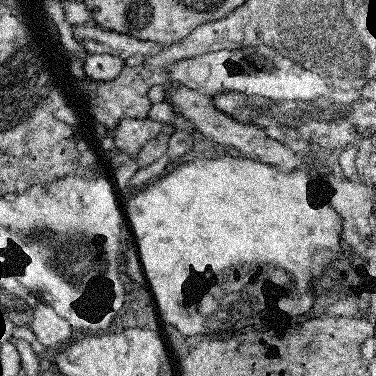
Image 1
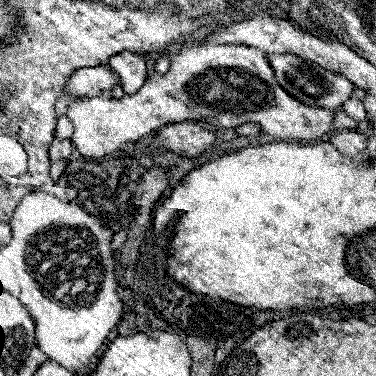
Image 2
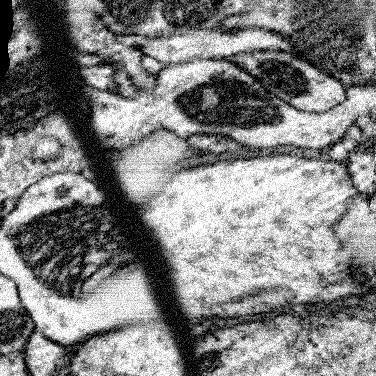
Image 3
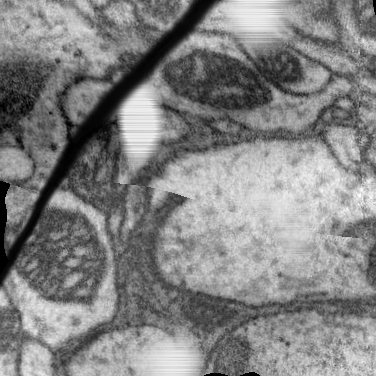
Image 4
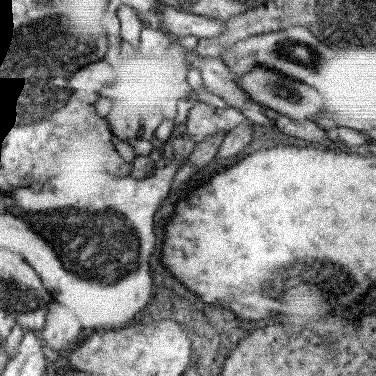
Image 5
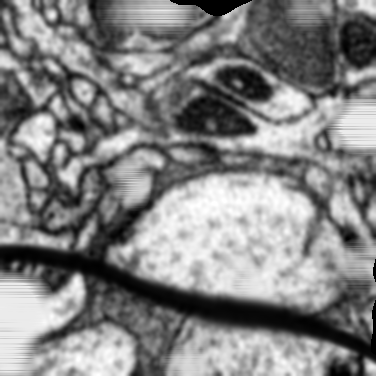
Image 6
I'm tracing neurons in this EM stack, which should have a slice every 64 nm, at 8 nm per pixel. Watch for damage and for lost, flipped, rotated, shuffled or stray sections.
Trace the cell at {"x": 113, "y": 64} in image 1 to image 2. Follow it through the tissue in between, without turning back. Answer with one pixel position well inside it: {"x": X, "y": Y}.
{"x": 132, "y": 67}

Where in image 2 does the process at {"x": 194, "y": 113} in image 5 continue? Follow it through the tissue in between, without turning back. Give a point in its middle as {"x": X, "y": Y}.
{"x": 183, "y": 139}

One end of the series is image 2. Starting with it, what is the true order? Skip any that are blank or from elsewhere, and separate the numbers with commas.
2, 4, 3, 6, 5, 1

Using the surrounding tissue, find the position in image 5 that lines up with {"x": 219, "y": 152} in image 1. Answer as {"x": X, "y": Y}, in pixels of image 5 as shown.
{"x": 283, "y": 141}

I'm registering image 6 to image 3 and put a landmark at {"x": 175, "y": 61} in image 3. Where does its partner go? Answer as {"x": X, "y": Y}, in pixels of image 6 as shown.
{"x": 152, "y": 77}

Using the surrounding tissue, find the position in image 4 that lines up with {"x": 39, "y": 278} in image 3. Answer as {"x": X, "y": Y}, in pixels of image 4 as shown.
{"x": 23, "y": 278}

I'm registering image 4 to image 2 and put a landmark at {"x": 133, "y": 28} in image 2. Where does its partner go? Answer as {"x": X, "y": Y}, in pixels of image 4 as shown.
{"x": 145, "y": 40}

